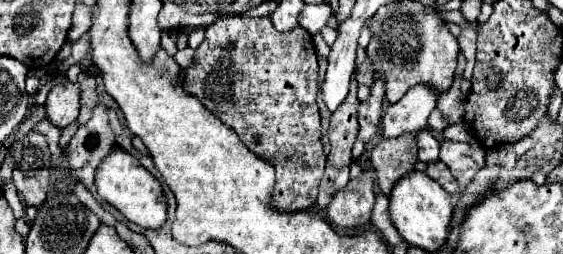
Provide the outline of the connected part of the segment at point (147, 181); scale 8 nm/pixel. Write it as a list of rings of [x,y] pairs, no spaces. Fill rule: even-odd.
[[[116,147],[96,169],[96,191],[98,195],[108,201],[112,207],[116,207],[128,221],[140,225],[158,229],[166,223],[166,197],[162,193],[160,181],[150,175],[136,157]]]

